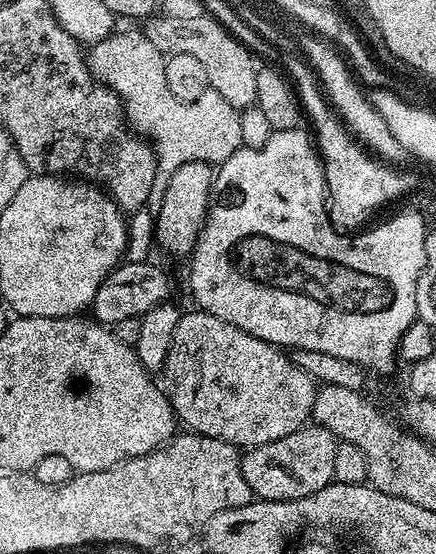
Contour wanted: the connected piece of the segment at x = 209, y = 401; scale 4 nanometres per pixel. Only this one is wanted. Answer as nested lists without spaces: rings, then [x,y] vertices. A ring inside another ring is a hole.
[[[195,308],[193,312],[183,312],[179,316],[176,331],[172,331],[172,347],[168,347],[168,359],[160,370],[161,376],[166,376],[164,392],[170,398],[170,406],[174,409],[175,418],[181,424],[183,421],[186,424],[183,426],[187,430],[203,433],[206,437],[215,437],[239,447],[253,447],[276,443],[276,439],[284,439],[284,435],[292,435],[311,420],[319,386],[304,371],[300,371],[300,367],[296,367],[296,363],[292,363],[289,356],[279,346],[269,345],[264,339],[256,339],[252,335],[248,335],[248,331],[240,331],[240,327],[236,327],[232,323],[224,323],[224,319],[216,319],[216,315],[208,315],[203,309]]]

